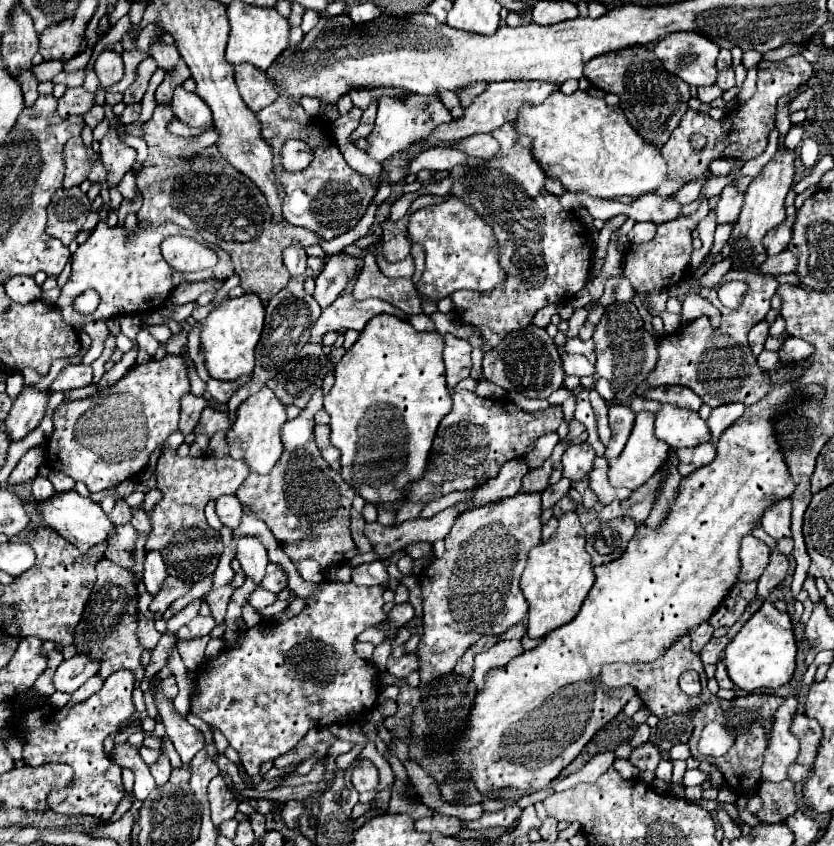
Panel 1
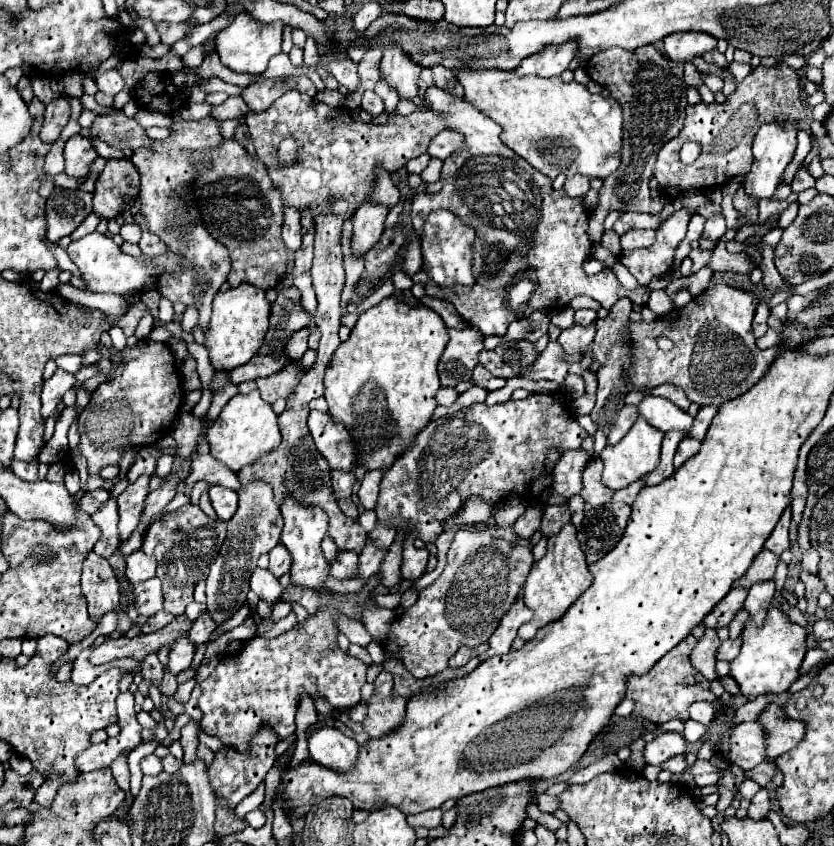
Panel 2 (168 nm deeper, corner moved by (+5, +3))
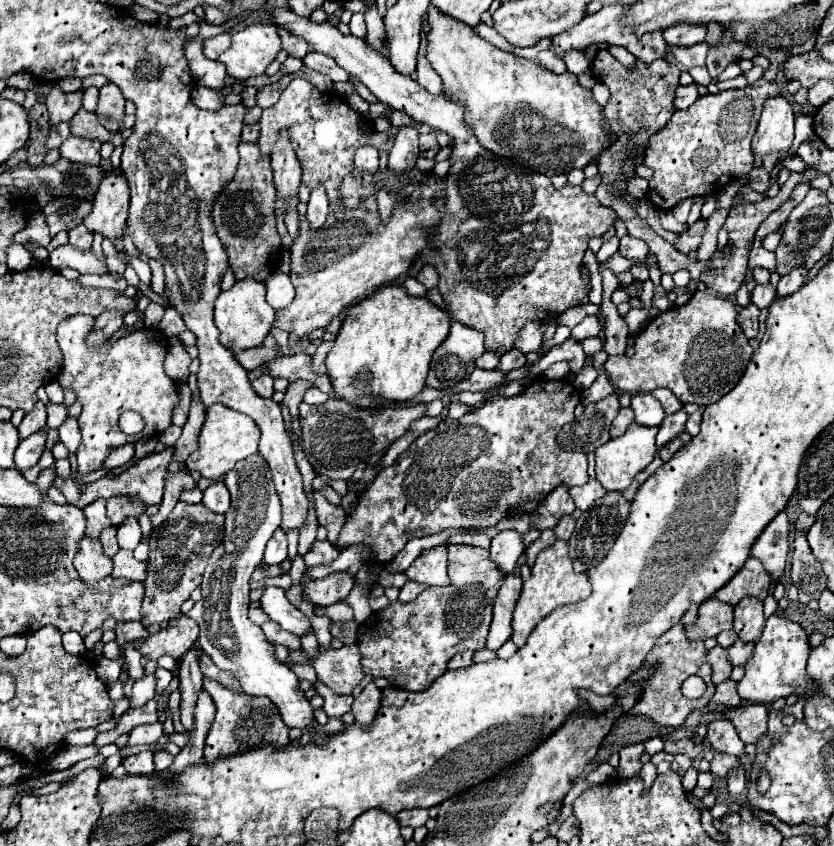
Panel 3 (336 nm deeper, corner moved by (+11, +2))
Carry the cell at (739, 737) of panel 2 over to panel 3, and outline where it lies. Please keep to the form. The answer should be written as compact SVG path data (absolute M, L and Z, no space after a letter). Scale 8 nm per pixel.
M713 719L707 723L707 737L705 737L713 749L719 753L729 753L729 755L741 755L745 743L741 743L733 723L727 719Z

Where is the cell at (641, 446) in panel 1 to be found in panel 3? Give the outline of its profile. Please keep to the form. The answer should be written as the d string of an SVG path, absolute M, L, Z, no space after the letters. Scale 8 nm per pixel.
M633 423L625 435L617 437L617 439L609 439L605 445L601 445L595 451L595 471L597 471L597 481L607 489L607 491L625 491L633 477L643 471L653 459L655 459L655 435L657 435L657 427L643 427L639 423Z

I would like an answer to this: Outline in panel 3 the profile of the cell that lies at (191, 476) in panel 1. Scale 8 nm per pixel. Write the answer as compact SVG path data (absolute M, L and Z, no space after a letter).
M179 501L171 515L153 529L149 541L149 561L147 561L147 579L145 579L145 599L141 605L141 625L169 621L179 615L179 607L189 599L191 591L199 587L207 561L213 549L223 539L225 517L209 511L203 503L191 505Z

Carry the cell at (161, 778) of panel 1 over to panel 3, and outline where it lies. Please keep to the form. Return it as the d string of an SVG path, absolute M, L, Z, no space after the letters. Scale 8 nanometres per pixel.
M147 749L139 755L131 755L123 759L123 767L129 775L151 775L155 771L153 767L153 751Z

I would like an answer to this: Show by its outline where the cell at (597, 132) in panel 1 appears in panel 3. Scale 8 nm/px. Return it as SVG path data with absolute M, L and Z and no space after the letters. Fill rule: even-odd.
M429 5L425 19L429 25L425 57L443 79L445 97L453 99L457 105L463 107L465 123L487 151L513 159L523 167L529 167L531 171L553 177L569 173L575 167L583 169L595 159L595 155L599 155L609 145L609 139L603 135L601 129L603 107L593 99L591 89L579 85L573 73L555 75L529 59L503 51L481 39L469 25L441 13L437 7ZM535 113L545 121L535 121Z

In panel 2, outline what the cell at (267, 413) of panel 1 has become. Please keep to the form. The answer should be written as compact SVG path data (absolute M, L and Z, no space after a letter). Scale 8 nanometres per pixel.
M257 388L249 392L247 396L237 394L225 404L219 418L213 422L211 434L207 434L207 442L211 446L211 454L219 462L223 462L229 470L237 472L243 466L255 464L261 458L261 454L273 452L279 446L281 434L277 426L277 414L273 412L271 404L267 404L261 398Z

